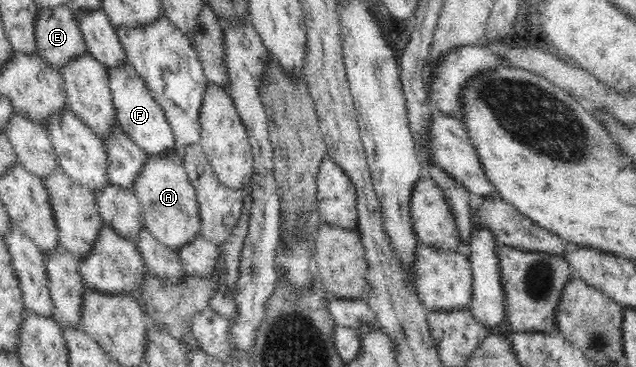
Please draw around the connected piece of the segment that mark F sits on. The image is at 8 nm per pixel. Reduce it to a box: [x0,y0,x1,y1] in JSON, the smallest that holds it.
[108,62,180,155]

